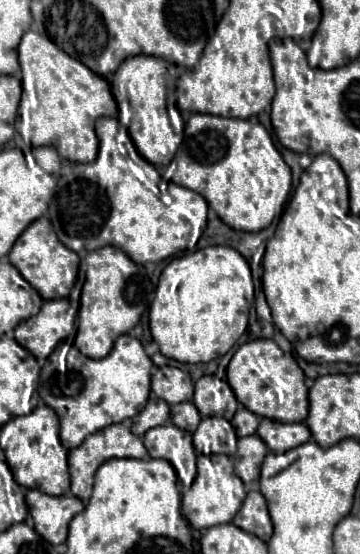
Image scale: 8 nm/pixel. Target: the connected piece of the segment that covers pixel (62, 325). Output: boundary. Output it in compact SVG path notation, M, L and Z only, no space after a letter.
M79 267L77 279L70 295L64 299L45 300L42 305L42 309L38 311L38 315L22 321L18 327L16 327L16 339L18 343L22 343L22 347L26 347L36 359L46 359L52 349L62 341L66 339L68 335L75 332L75 315L79 310L79 301L82 291L82 287L85 281L85 268Z

